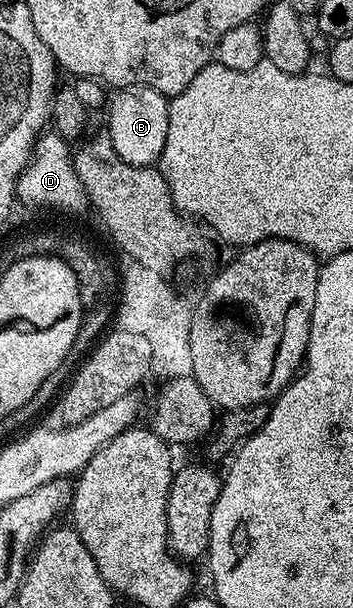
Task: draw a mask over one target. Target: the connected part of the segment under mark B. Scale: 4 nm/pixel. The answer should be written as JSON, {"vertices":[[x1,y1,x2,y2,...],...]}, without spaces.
{"vertices":[[132,84,119,87,108,102,106,133,116,155,135,167,155,165,165,147,169,123,169,99,149,85]]}

